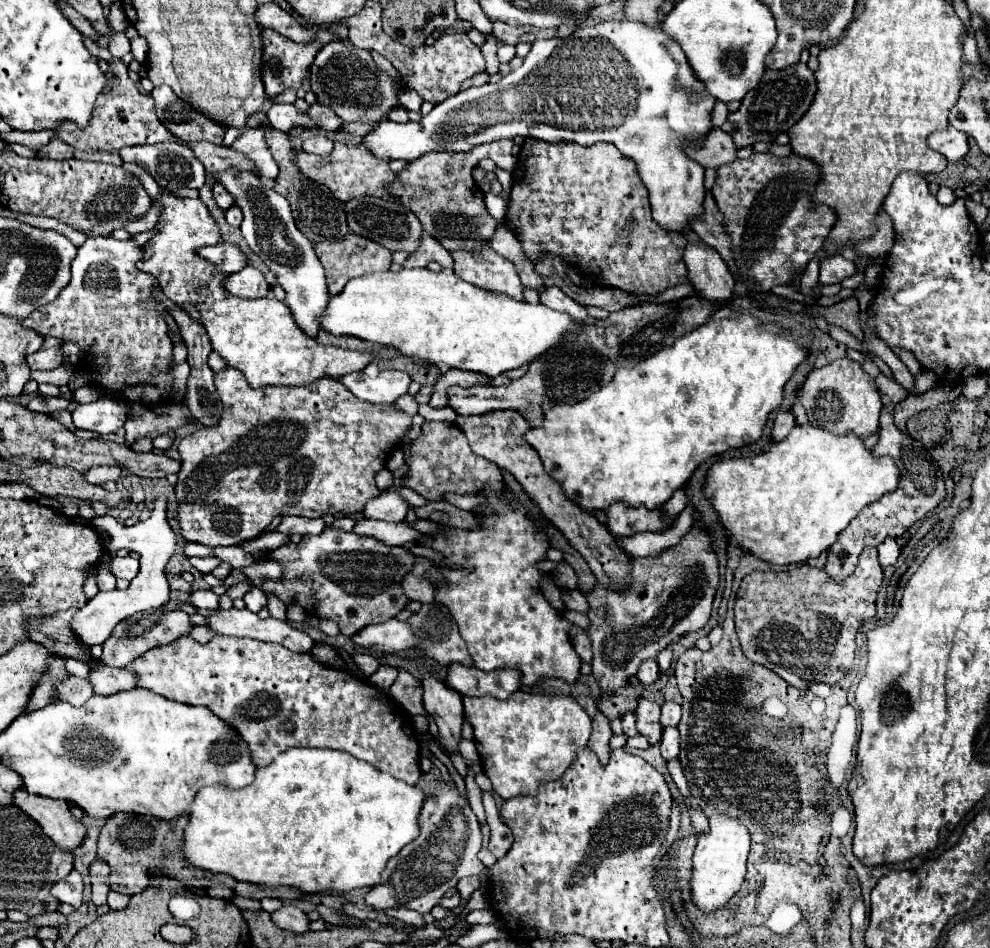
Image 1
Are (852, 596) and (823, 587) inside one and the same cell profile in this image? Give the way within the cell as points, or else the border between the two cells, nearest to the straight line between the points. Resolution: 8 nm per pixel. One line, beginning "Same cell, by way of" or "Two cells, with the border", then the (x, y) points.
Same cell, by way of (853, 594)

